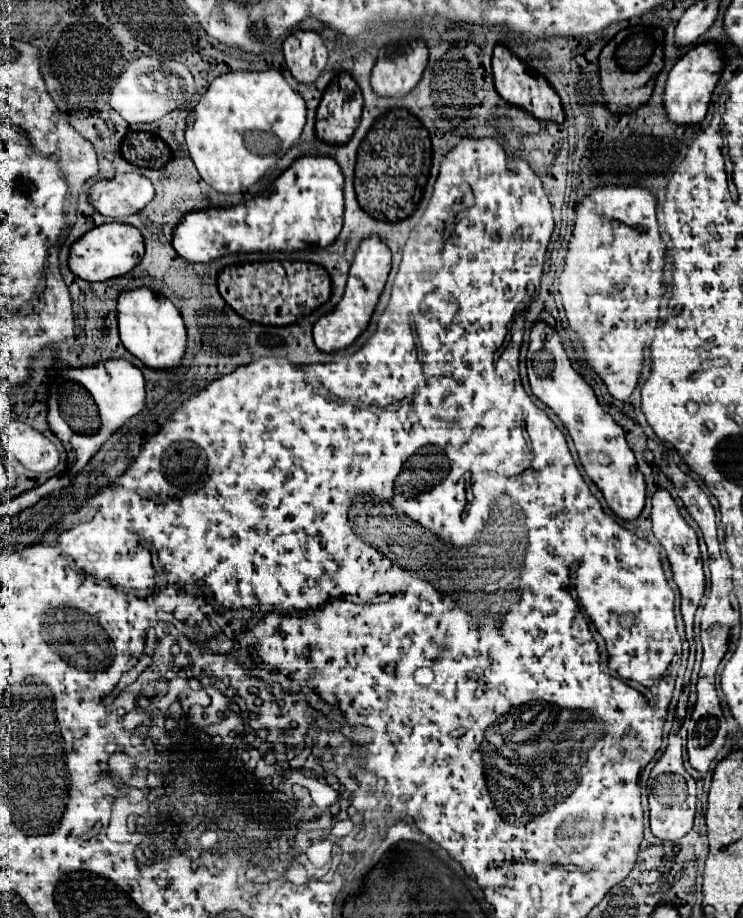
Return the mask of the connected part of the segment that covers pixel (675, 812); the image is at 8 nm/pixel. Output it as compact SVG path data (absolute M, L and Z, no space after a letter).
M666 746L660 760L654 764L648 778L648 806L650 806L650 828L660 840L680 840L692 830L696 814L696 782L684 770L682 746Z

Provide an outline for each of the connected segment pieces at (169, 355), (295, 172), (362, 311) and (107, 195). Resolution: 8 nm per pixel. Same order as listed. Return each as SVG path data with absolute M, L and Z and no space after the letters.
M148 288L122 292L118 298L118 326L124 348L148 368L176 368L186 354L186 328L176 306Z
M306 156L296 160L258 198L232 208L192 212L174 230L172 246L188 262L208 264L238 252L296 252L328 248L342 230L344 176L332 158Z
M376 236L364 238L360 242L360 248L358 248L356 256L354 256L354 262L352 262L352 268L350 268L350 278L348 278L348 284L346 284L346 292L344 292L340 304L334 308L334 312L330 312L328 316L320 318L314 324L316 348L320 348L322 352L344 350L368 328L368 322L374 314L378 298L384 290L388 272L390 272L390 250L388 250L388 246Z
M116 174L90 188L92 206L108 218L124 218L140 212L154 198L152 182L142 174Z

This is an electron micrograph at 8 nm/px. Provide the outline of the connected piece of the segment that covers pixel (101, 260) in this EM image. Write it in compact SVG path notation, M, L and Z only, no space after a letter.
M102 224L88 234L84 234L78 242L74 242L70 252L70 270L88 282L104 282L116 276L128 274L136 264L140 264L144 256L144 240L138 228L132 228L128 224Z

